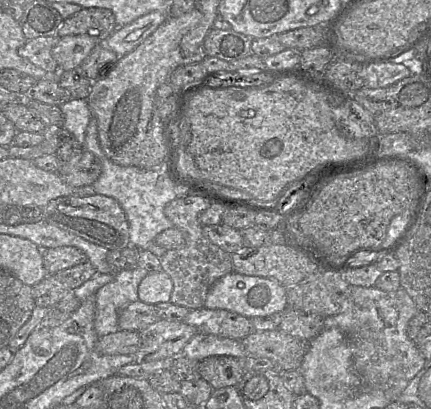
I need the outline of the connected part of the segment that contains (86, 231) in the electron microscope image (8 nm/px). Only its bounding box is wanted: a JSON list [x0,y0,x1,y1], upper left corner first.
[43,194,130,250]

